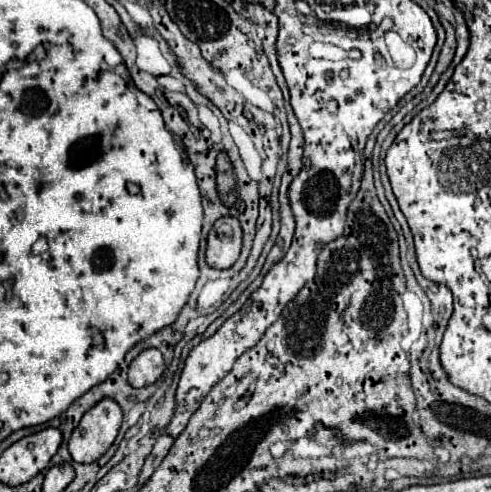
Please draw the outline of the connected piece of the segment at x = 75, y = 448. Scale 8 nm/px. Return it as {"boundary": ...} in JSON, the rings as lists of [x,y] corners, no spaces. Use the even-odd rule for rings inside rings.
{"boundary":[[[103,398],[79,422],[69,438],[69,452],[75,462],[91,464],[113,444],[121,428],[121,408],[115,400]]]}

